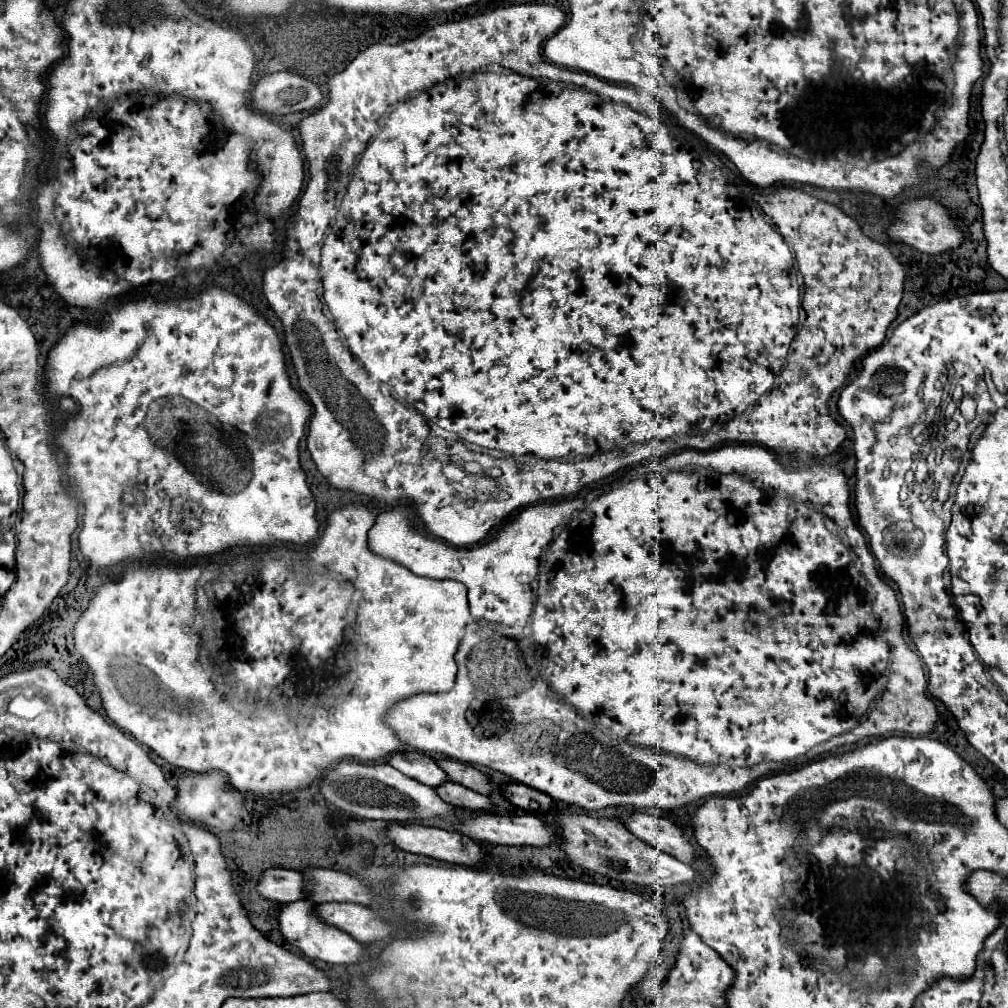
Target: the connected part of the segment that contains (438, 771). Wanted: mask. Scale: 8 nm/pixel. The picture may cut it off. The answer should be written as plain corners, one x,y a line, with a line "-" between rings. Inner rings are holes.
400,751
400,753
392,755
388,763
392,767
396,767
398,771
402,771
404,775
408,775
424,785
430,785
430,787
440,787
450,781
446,771
432,757
428,757
426,753
420,753
420,751
410,751
410,753

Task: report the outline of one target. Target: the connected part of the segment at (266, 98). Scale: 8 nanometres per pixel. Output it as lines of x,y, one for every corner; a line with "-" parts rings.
290,71
262,77
252,91
252,107
274,115
310,111
322,107
322,103
324,95
320,87

